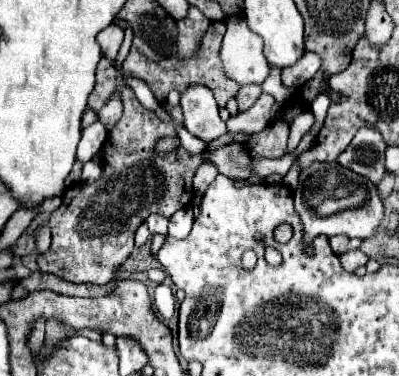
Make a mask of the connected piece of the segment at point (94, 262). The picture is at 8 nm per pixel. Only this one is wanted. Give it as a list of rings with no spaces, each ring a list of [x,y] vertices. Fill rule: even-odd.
[[[122,86],[120,98],[124,112],[104,142],[102,176],[90,184],[78,182],[64,192],[62,206],[50,214],[52,246],[38,258],[42,272],[74,284],[108,284],[116,268],[130,256],[136,228],[150,214],[170,218],[176,210],[190,206],[192,178],[200,164],[212,162],[218,174],[230,180],[250,178],[250,160],[242,144],[230,144],[202,154],[190,154],[182,146],[176,146],[166,154],[156,154],[158,140],[176,136],[174,126],[160,120],[154,110],[144,108],[128,86]]]

